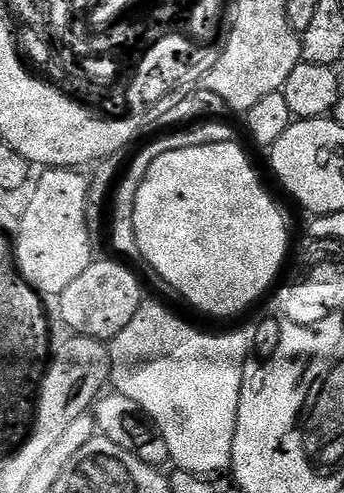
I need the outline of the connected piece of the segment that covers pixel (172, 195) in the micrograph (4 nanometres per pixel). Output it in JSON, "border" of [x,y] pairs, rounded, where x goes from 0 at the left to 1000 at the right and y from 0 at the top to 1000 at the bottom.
{"border":[[[686,284],[640,286],[610,294],[532,298],[520,306],[485,306],[485,314],[462,314],[462,323],[451,323],[439,339],[427,339],[427,355],[416,355],[416,371],[404,371],[404,396],[392,396],[392,485],[404,485],[407,519],[427,533],[439,533],[439,542],[451,542],[451,550],[462,550],[462,558],[474,558],[474,566],[485,566],[485,574],[509,582],[509,590],[520,590],[535,617],[564,619],[578,633],[610,635],[619,643],[677,643],[686,635],[706,633],[721,619],[741,617],[747,609],[756,613],[797,584],[808,568],[805,552],[814,550],[817,535],[823,535],[820,546],[831,535],[828,511],[837,505],[843,511],[846,505],[840,465],[828,458],[826,436],[805,426],[802,412],[782,402],[779,387],[759,377],[759,367],[747,361],[721,314],[689,292]]]}

